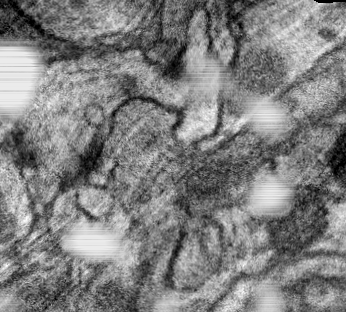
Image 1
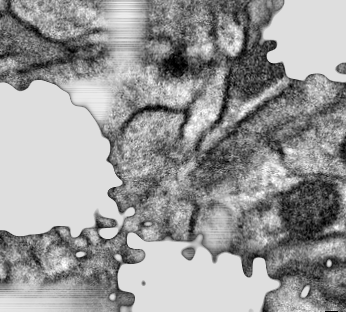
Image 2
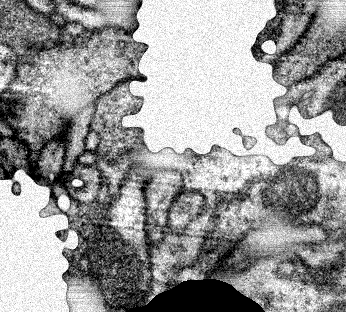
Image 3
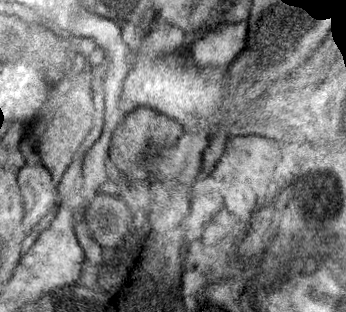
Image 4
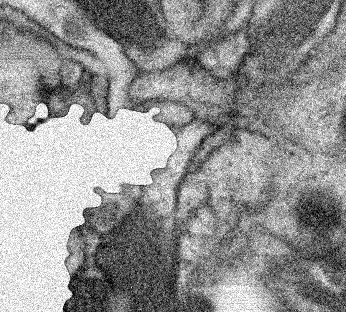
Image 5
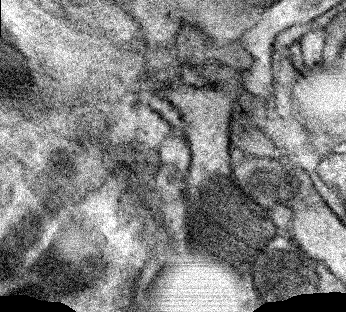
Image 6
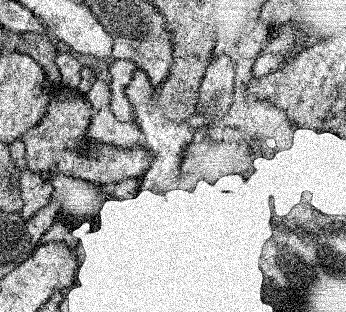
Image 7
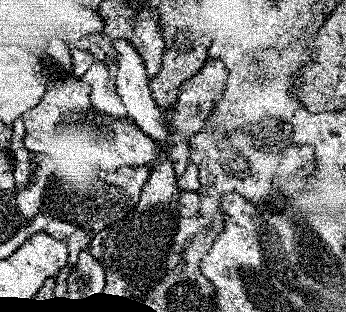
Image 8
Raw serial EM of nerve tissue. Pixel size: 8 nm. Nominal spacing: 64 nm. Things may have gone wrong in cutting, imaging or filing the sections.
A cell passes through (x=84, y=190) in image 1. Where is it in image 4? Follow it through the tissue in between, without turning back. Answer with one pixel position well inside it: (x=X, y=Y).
(x=108, y=218)

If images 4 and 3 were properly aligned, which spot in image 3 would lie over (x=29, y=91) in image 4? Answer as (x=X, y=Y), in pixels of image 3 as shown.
(x=6, y=70)

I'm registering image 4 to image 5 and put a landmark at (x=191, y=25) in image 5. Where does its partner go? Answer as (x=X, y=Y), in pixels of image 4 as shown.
(x=188, y=11)

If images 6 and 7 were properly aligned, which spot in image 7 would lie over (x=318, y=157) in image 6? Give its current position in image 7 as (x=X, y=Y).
(x=55, y=179)

